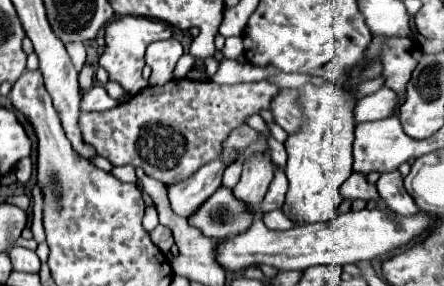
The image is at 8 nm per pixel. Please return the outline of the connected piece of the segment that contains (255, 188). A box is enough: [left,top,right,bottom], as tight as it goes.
[233,156,273,212]

